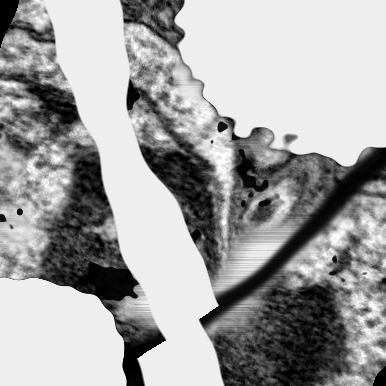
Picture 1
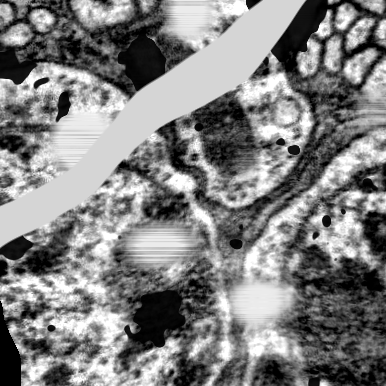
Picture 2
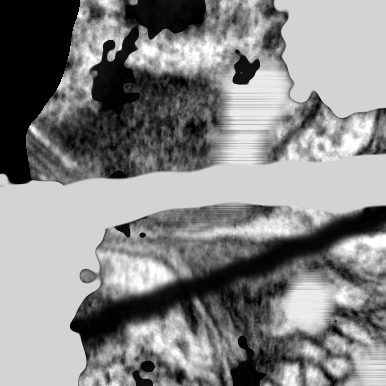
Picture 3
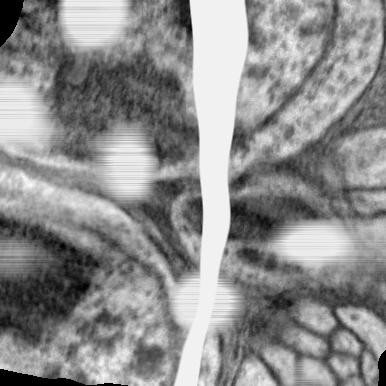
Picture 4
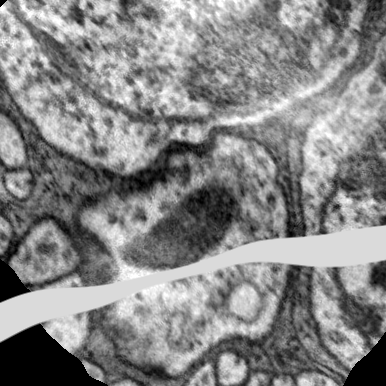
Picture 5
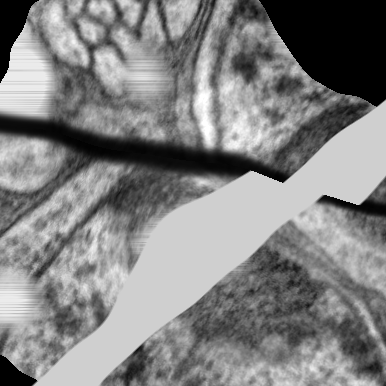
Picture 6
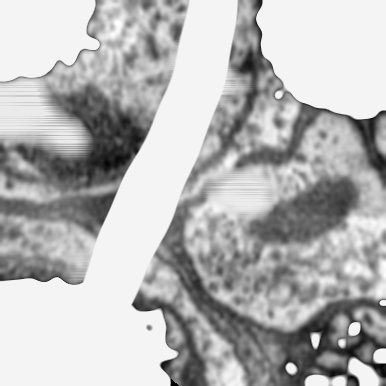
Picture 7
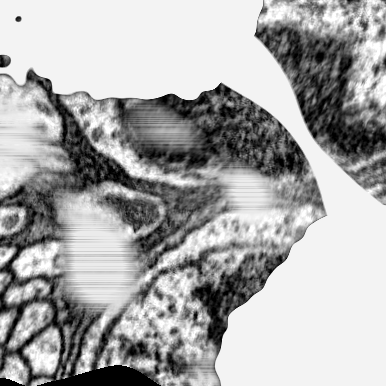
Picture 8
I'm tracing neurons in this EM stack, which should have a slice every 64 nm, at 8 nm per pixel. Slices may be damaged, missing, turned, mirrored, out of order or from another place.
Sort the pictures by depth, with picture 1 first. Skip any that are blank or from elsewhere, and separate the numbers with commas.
1, 3, 8, 6, 4, 2, 5, 7

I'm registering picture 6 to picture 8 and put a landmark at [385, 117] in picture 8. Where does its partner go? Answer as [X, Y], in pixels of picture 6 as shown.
[355, 364]

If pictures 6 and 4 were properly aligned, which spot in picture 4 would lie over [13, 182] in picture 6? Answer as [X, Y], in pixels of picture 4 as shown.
[369, 137]

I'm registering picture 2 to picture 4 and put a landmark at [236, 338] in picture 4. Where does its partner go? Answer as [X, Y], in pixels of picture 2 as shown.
[349, 121]

